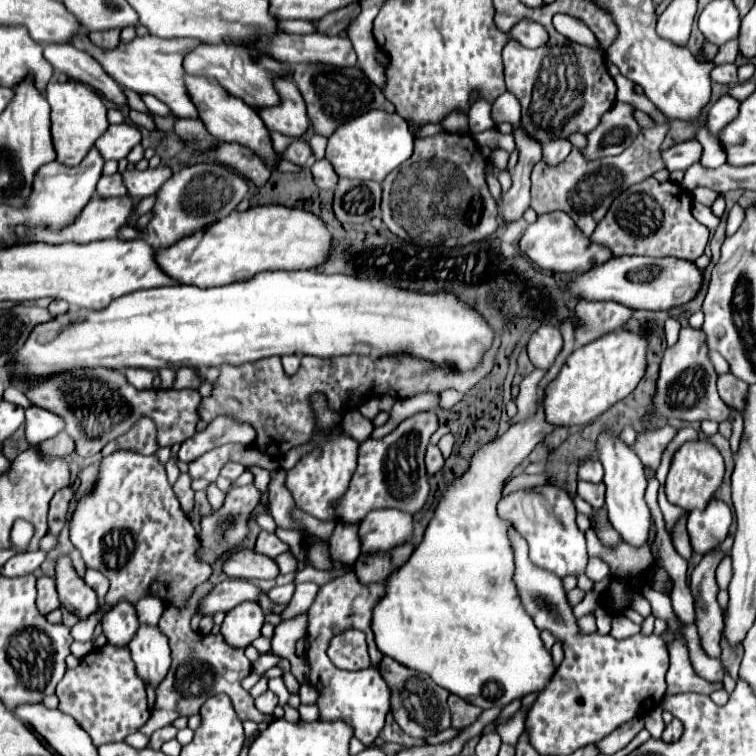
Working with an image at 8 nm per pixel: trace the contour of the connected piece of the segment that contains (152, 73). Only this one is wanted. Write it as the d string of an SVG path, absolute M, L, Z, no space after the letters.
M76 34L70 40L72 46L86 50L100 66L106 70L108 76L112 76L120 86L132 88L138 94L152 94L164 104L170 106L174 116L180 118L198 118L196 106L192 104L190 96L186 96L186 88L182 82L182 70L180 70L180 60L188 52L192 52L196 46L202 44L202 40L192 40L192 38L158 38L158 36L136 36L130 42L120 42L114 50L102 50L92 44L92 40L86 34Z

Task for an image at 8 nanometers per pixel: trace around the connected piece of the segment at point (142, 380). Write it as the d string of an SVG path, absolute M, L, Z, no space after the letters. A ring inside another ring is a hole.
M128 368L128 370L126 370L126 378L128 378L134 386L138 386L138 388L152 388L154 372L140 370L140 368Z

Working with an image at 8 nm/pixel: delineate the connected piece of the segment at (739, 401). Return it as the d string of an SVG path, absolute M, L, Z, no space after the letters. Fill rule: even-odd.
M720 374L718 376L718 394L720 394L720 398L726 404L734 406L740 414L744 412L744 392L746 390L748 390L748 384L738 380L736 376L732 376L732 374Z

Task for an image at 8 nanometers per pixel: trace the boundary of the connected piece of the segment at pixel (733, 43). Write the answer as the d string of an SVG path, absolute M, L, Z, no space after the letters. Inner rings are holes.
M730 40L730 44L722 44L718 48L718 54L714 58L714 64L724 64L724 62L734 62L738 56L738 40Z

